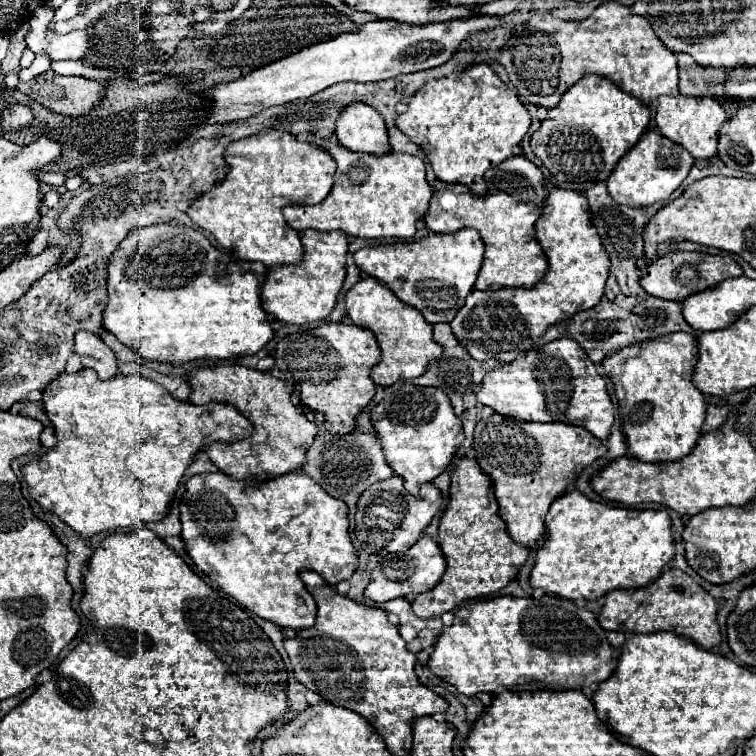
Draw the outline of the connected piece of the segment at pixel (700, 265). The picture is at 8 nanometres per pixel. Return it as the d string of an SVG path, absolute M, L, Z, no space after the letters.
M672 252L672 254L658 258L656 262L648 264L642 270L640 284L650 296L656 296L662 300L684 302L688 296L698 294L710 286L720 284L726 278L734 278L734 276L742 276L742 268L730 256L712 256L712 254L704 254L704 252Z

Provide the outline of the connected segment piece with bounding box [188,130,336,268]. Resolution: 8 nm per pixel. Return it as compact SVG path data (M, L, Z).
M262 130L246 140L232 142L224 158L230 166L226 180L190 206L190 220L208 230L222 248L234 253L235 259L262 262L268 268L298 264L304 248L300 234L284 220L282 208L290 204L318 204L328 196L336 170L332 156L314 144L298 142L288 132Z

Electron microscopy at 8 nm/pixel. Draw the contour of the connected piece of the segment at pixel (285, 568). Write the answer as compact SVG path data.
M212 472L212 474L200 474L200 476L192 476L186 484L186 494L184 494L184 500L182 500L182 506L180 506L180 520L182 520L182 540L186 544L186 552L188 556L192 558L192 562L196 564L196 568L200 572L204 572L210 580L214 580L226 594L230 594L232 598L236 598L246 610L254 612L256 616L268 620L268 622L274 622L276 626L280 628L292 628L292 630L302 630L302 628L312 628L314 626L314 620L316 620L316 602L314 598L310 596L310 592L306 590L304 582L300 580L300 570L314 570L318 572L330 586L336 586L338 582L342 580L348 580L356 568L358 568L358 550L354 548L352 540L350 540L350 534L348 534L348 528L350 528L350 522L348 522L348 506L342 502L342 500L336 500L332 496L328 496L328 492L324 492L308 474L304 472L292 472L292 474L286 474L284 478L278 476L270 482L264 482L260 486L250 486L248 482L238 482L238 480L232 480L230 476L222 474L222 472Z

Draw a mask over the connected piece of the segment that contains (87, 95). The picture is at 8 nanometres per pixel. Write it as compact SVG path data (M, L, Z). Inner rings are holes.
M46 70L30 82L18 82L18 90L24 92L26 96L32 96L32 100L40 102L48 110L70 116L70 118L88 116L102 102L102 96L104 96L102 82L80 78L80 76L60 76L54 70Z

